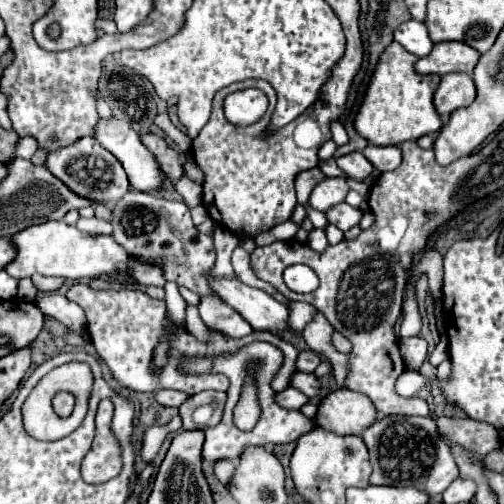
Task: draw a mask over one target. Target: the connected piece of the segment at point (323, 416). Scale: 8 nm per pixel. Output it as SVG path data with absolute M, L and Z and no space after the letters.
M350 389L332 391L318 407L318 425L326 431L340 435L360 435L370 423L376 421L374 403Z

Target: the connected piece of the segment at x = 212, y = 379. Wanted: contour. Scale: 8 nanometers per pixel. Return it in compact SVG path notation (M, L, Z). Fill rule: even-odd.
M76 283L68 289L66 297L78 303L82 309L86 309L90 341L94 343L98 355L110 367L112 377L116 381L120 381L124 387L130 387L134 391L176 389L176 391L184 391L186 395L194 395L194 393L200 393L200 391L206 391L206 389L226 391L228 389L228 379L224 375L192 377L192 375L182 375L182 373L174 371L174 367L178 363L178 357L182 353L186 353L186 355L228 353L228 351L236 351L242 345L252 343L252 341L268 341L268 343L274 343L276 347L280 347L284 351L284 365L282 365L280 373L274 377L274 383L272 383L274 391L284 391L290 385L290 377L296 373L294 361L298 359L298 349L292 343L282 341L280 337L276 337L274 333L268 333L268 331L254 331L254 333L250 333L248 337L242 337L242 339L230 339L228 335L222 335L220 331L210 331L208 341L198 341L188 329L174 327L174 323L170 323L170 319L166 319L166 303L164 301L152 299L144 291L132 291L132 289L94 291L86 283ZM164 339L170 341L168 363L160 371L152 371L154 347L158 343L162 343Z

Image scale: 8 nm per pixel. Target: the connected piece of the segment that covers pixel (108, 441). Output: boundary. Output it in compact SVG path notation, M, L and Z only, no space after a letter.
M102 399L96 412L96 437L92 449L82 461L82 479L86 483L106 483L122 471L120 441L112 433L113 415L113 402Z

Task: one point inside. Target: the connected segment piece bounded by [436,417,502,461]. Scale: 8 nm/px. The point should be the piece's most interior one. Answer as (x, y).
(479, 437)

